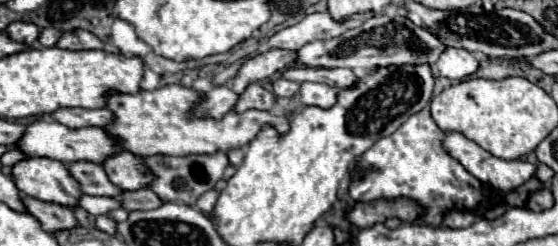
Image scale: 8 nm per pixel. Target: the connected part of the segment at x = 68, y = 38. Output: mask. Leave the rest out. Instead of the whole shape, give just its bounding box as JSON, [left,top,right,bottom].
[56,29,102,51]

